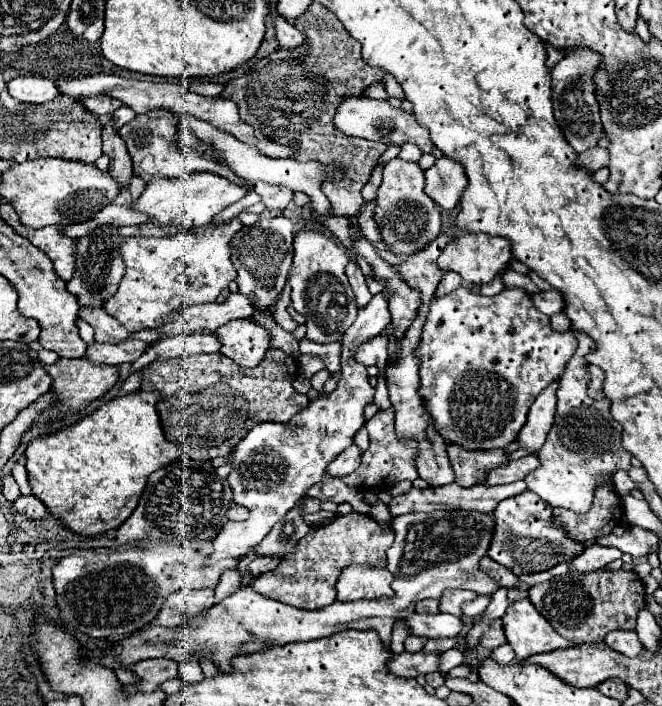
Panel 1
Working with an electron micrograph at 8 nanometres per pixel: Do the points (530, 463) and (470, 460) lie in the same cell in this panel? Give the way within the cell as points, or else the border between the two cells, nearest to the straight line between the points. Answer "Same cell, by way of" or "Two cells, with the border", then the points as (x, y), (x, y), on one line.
Two cells, with the border (482, 484), (489, 471), (510, 462)

